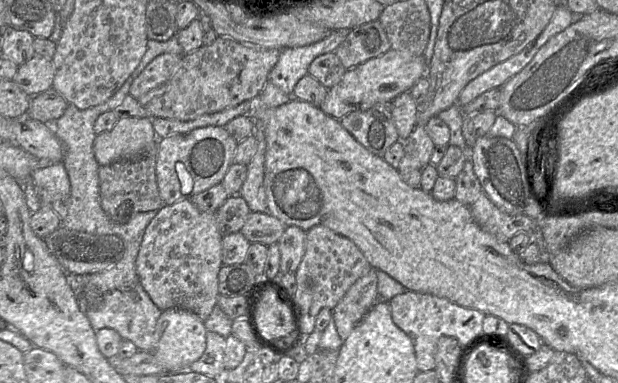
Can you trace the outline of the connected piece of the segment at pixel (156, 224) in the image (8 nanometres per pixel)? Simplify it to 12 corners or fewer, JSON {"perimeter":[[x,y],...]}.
{"perimeter":[[164,205],[145,229],[140,282],[162,311],[217,304],[215,212]]}

